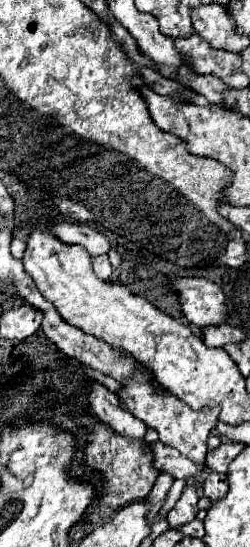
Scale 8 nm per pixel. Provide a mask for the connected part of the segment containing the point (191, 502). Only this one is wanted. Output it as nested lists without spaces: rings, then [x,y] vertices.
[[[186,485],[186,489],[182,491],[178,503],[174,505],[174,509],[168,513],[168,523],[172,529],[178,529],[180,525],[184,523],[190,523],[196,513],[198,513],[198,493],[196,493],[196,487],[194,485]]]

